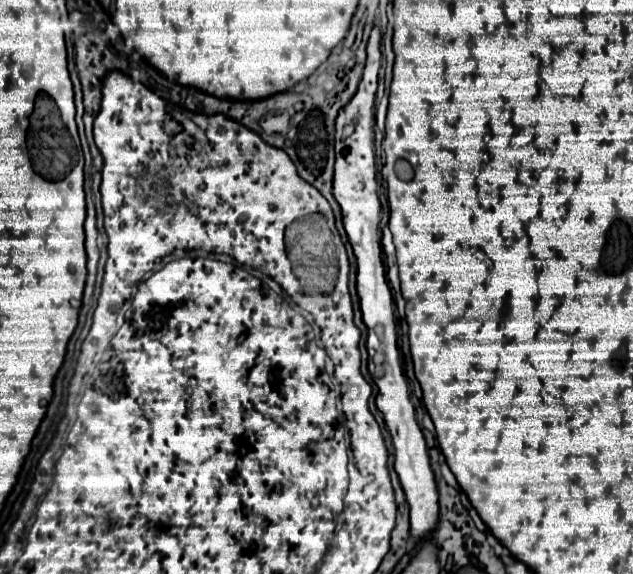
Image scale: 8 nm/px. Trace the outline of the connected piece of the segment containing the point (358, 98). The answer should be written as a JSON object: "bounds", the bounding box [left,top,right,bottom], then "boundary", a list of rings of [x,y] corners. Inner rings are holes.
{"bounds":[333,26,439,540],"boundary":[[[375,26],[369,38],[369,46],[367,46],[367,66],[363,72],[363,80],[359,84],[357,94],[351,98],[351,102],[339,112],[337,116],[337,136],[335,136],[335,152],[337,152],[337,162],[335,162],[335,180],[333,180],[333,196],[339,202],[341,210],[343,210],[343,224],[349,236],[349,242],[353,246],[353,252],[357,256],[357,294],[361,298],[361,310],[363,310],[363,322],[367,326],[367,352],[369,352],[369,374],[373,376],[379,392],[377,392],[377,408],[383,412],[385,416],[385,424],[391,432],[393,438],[393,446],[395,446],[395,470],[399,474],[401,486],[405,490],[405,498],[409,502],[409,510],[411,510],[411,534],[419,540],[423,538],[427,532],[431,532],[437,524],[437,514],[439,514],[439,504],[437,504],[437,488],[435,488],[435,476],[433,470],[429,466],[429,456],[427,456],[427,446],[425,446],[425,438],[423,432],[417,424],[415,418],[415,408],[411,404],[409,398],[409,386],[403,374],[403,364],[401,364],[401,354],[397,348],[397,330],[395,330],[395,314],[393,314],[393,296],[391,296],[391,288],[387,284],[385,278],[385,266],[383,266],[383,250],[381,250],[381,228],[379,228],[379,212],[381,212],[381,204],[379,204],[379,182],[377,182],[377,168],[375,168],[375,146],[373,146],[373,126],[375,126],[375,92],[377,92],[377,74],[381,68],[381,50],[379,50],[379,42],[381,42],[382,34],[379,28]],[[347,124],[353,124],[355,130],[351,136],[345,136],[343,130]]]}

